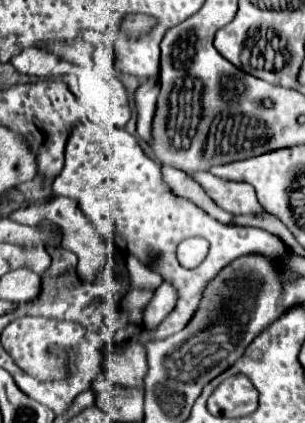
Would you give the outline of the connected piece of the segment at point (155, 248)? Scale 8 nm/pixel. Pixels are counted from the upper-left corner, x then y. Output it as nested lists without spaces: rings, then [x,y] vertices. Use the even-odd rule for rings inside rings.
[[[92,122],[76,124],[70,130],[66,142],[66,164],[62,172],[54,178],[52,188],[54,194],[78,202],[80,210],[94,224],[96,236],[100,234],[102,244],[108,246],[106,240],[112,240],[122,254],[138,258],[138,262],[158,272],[164,282],[176,288],[176,308],[154,330],[144,328],[138,334],[138,340],[142,344],[160,338],[164,340],[180,332],[192,318],[208,280],[212,280],[214,274],[218,274],[226,266],[226,262],[232,262],[234,256],[256,252],[278,256],[282,270],[288,270],[286,252],[275,235],[252,226],[220,224],[188,198],[172,194],[162,178],[160,164],[150,160],[138,146],[136,138],[128,134],[124,128],[98,126]],[[192,236],[206,238],[210,242],[210,250],[200,266],[188,270],[178,264],[176,246]]]

